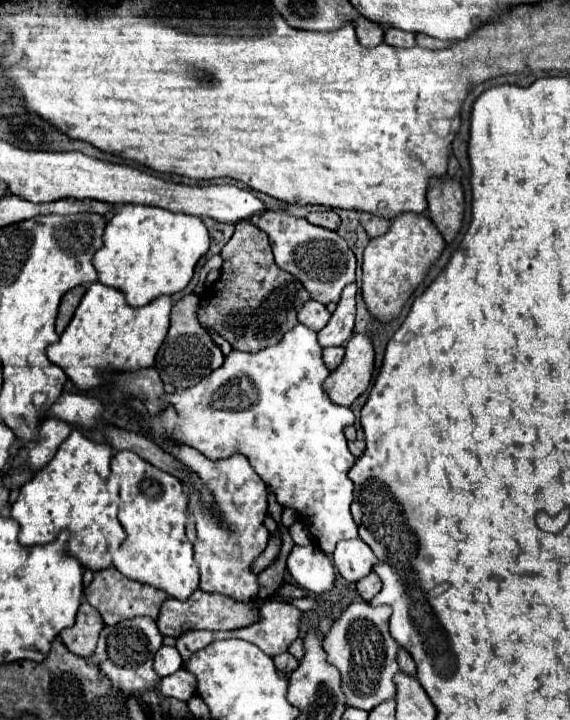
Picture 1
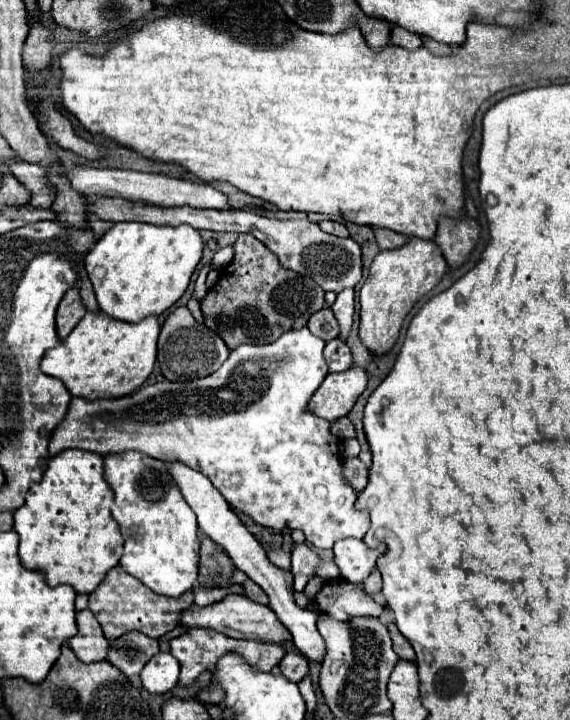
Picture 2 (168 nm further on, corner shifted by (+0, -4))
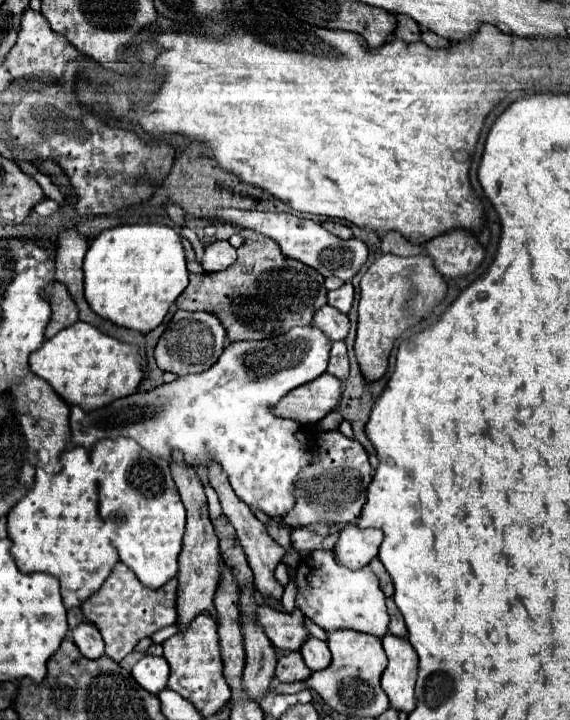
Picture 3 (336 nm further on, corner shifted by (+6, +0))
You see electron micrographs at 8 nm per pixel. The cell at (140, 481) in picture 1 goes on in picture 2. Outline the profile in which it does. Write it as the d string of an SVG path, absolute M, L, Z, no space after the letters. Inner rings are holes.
M122 452L104 456L104 478L112 486L120 514L120 530L124 534L124 554L120 566L150 590L180 598L192 590L198 580L200 540L196 514L182 498L176 482L166 472L162 460L154 460L142 452Z

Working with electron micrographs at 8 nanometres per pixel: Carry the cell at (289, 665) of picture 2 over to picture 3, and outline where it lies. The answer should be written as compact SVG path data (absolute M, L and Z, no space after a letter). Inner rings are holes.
M288 652L278 660L276 680L278 682L302 682L310 678L310 668L304 664L300 652Z

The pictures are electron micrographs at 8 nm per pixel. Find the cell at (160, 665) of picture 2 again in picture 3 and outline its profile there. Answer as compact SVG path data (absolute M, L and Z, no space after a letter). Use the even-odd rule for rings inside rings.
M142 656L132 668L134 680L152 694L158 694L160 690L166 688L168 674L170 666L162 656Z

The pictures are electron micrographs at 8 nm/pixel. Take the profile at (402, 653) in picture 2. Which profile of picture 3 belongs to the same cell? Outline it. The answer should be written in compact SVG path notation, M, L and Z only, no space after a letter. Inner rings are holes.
M388 598L386 604L388 604L388 614L390 614L390 630L388 632L394 636L400 636L400 638L406 636L406 624L404 624L404 618L402 618L398 606L394 604L392 598Z

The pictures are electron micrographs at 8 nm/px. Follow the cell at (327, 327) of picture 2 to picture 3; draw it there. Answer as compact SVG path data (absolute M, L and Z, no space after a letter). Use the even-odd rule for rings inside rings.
M322 306L316 314L314 314L314 322L316 328L320 328L330 340L344 340L348 336L350 330L350 320L348 314L342 314L340 310L332 308L332 306Z

